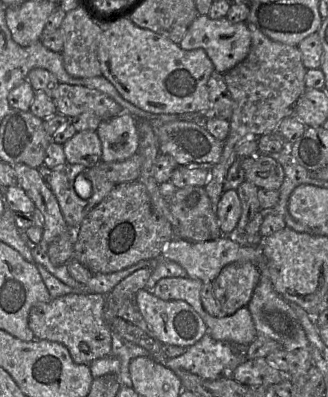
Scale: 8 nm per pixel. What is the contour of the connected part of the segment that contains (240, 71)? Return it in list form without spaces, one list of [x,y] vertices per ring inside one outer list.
[[[246,21],[251,33],[252,44],[247,57],[224,74],[224,81],[233,100],[233,113],[229,120],[230,132],[223,143],[221,158],[209,169],[209,178],[204,188],[214,207],[222,193],[227,171],[238,158],[236,146],[246,138],[258,138],[276,132],[278,123],[285,117],[294,115],[298,99],[306,90],[307,69],[302,63],[298,46],[275,42],[264,35],[254,24]]]

